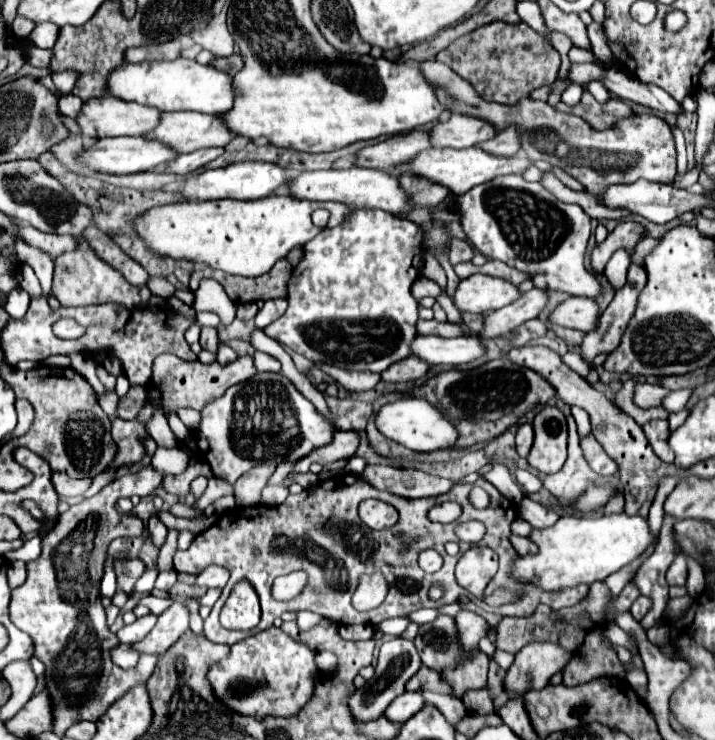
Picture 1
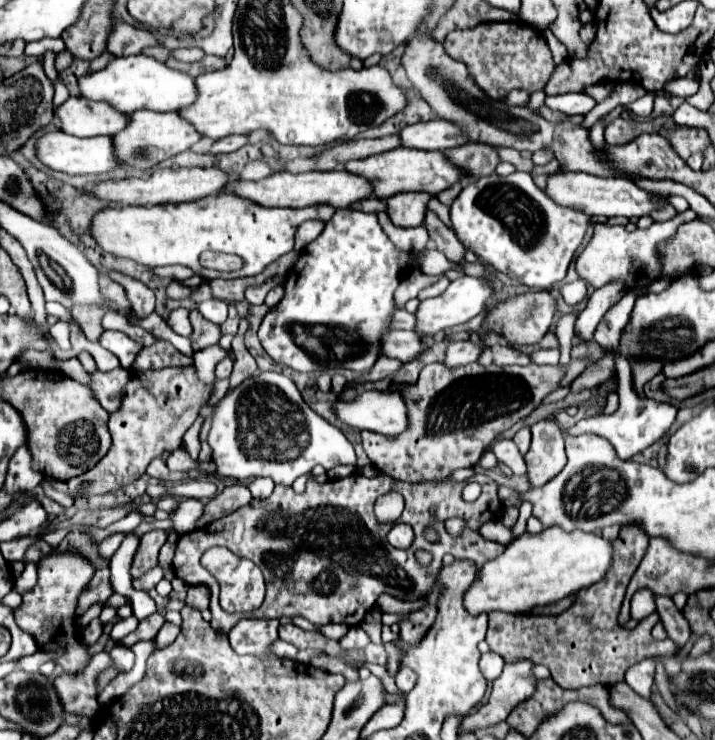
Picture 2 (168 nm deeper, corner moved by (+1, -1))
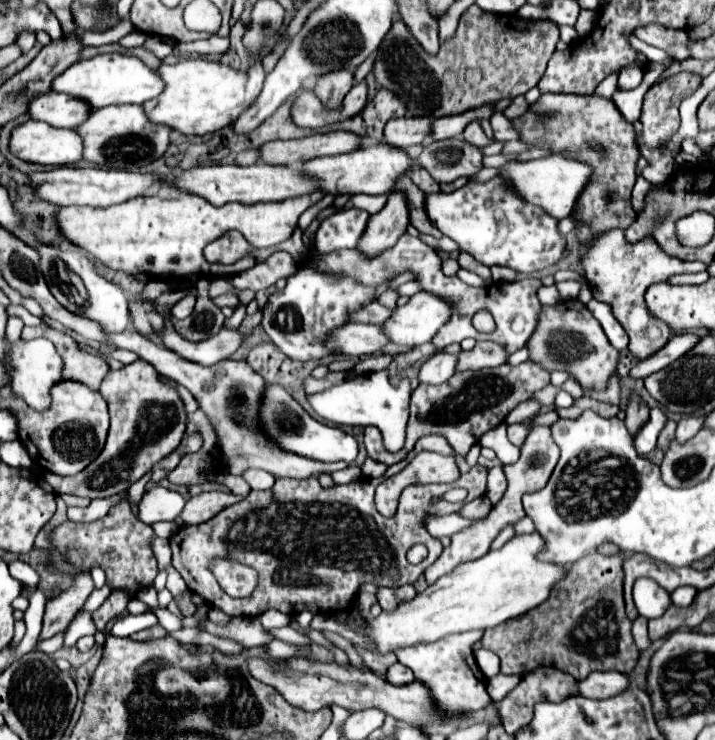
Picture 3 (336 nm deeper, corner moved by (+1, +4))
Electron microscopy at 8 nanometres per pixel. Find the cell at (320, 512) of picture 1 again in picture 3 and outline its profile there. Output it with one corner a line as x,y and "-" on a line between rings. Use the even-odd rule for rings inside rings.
410,452
402,462
390,466
382,478
360,478
356,482
344,484
344,486
332,486
332,488
322,488
316,476
298,480
298,478
276,478
276,486
272,490
264,492
250,492
242,502
218,512
210,522
198,524
198,526
184,526
180,532
176,532
170,538
170,548
172,548
172,566
180,572
188,588
200,596
206,598
210,606
220,608
228,616
258,616
266,612
268,608
276,608
288,616
296,616
302,610
310,610
312,614
328,612
328,614
338,614
338,612
348,612
354,604
354,598
360,590
362,584
376,584
376,586
404,586
404,584
414,584
424,570
440,556
442,552
442,542
430,536
426,530
426,518
428,516
442,516
442,514
452,514
460,510
460,504
448,504
448,502
434,502
440,498
446,490
450,488
466,488
468,490
468,502
474,498
480,498
486,494
486,476
488,470
484,466
468,466
464,456
456,454
456,464
460,468
460,478
454,484
412,484
406,486
402,496
400,496
400,506
398,514
392,518
384,518
376,512
374,506
374,490
380,482
386,478
394,476
396,472
402,472
410,460
416,454
-
422,542
428,546
430,554
424,562
418,566
412,566
406,560
406,552
412,544
-
212,556
228,556
238,562
246,562
248,566
254,566
258,570
258,590
250,598
230,598
216,582
216,578
210,574
208,560

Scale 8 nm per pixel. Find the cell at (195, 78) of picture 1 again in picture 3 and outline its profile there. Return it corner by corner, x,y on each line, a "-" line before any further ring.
100,54
90,60
80,60
60,74
52,84
54,92
80,98
92,108
104,108
110,104
142,104
160,96
164,88
166,84
156,70
146,66
140,58
126,54

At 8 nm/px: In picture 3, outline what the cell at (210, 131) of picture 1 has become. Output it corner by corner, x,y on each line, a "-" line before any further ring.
124,104
124,106
106,106
90,112
88,122
76,128
86,142
84,160
98,164
100,168
116,168
116,170
132,170
154,162
156,158
164,156
170,146
172,128
154,124
144,114
142,106

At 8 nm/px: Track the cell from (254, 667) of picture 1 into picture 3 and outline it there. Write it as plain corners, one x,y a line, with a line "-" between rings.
266,610
266,612
262,612
262,614
256,616
256,618
260,620
262,628
266,628
266,630
270,630
270,628
280,628
280,626
290,624
290,616
288,616
288,614
282,614
282,612
278,612
278,610

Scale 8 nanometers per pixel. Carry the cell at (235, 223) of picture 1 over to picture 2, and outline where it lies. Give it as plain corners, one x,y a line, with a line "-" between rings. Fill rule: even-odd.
210,195
206,199
196,199
196,201
184,201
184,203
174,203
174,205
150,205
150,207
104,207
102,211
94,213
90,235
98,243
98,247
104,253
110,253
114,257
124,257
132,259
140,265
146,267
160,267
160,265
184,265
190,267
196,275
204,275
206,279
222,277
222,279
238,279
238,277
250,277
256,273
262,273
266,265
282,257
284,253
292,251
294,247
294,233
300,223
308,219
322,219
330,221
334,215
334,207
330,205
310,205
304,209
266,209
260,207
252,201
240,199
236,195
-
202,251
220,251
220,253
234,253
244,259
244,267
240,271
232,273
218,273
200,267
200,253

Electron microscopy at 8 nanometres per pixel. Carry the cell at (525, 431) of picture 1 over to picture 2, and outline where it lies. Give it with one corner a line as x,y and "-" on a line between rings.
522,427
522,429
514,435
514,443
518,445
520,453
524,455
524,453
528,451
528,447
530,447
530,429
528,429
528,427

